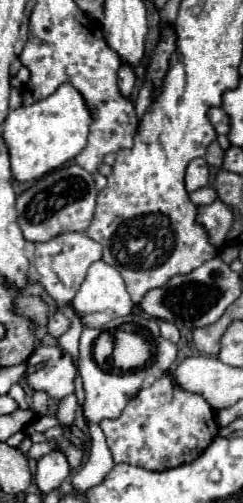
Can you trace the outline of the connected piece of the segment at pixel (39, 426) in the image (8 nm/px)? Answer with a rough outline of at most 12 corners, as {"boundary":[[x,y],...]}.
{"boundary":[[46,415],[29,423],[25,433],[45,432],[58,426],[55,416]]}

